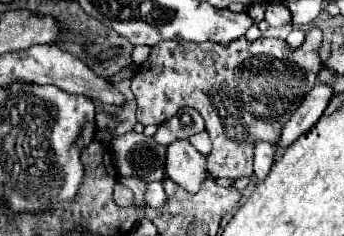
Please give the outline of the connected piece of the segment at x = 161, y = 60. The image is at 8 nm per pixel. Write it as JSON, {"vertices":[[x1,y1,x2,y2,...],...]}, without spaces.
{"vertices":[[312,27,310,33,306,35,306,41,302,43,302,47,298,49,292,49,286,41,282,39,256,39,252,43,248,43,244,37,242,39,236,39,234,43,230,43,230,47,218,47,218,43,174,43,174,41,164,41,164,43,158,43,152,47,152,53,150,53,150,59,146,63,140,65,140,69,136,71,136,75,132,77,132,93,136,95,136,101,138,101,138,121,142,125,160,125,162,121,170,119,176,115,179,109,182,107,194,107,204,123,206,123,206,131,210,133,210,139,212,139,212,151,210,155,206,157,206,169,214,175,214,177,230,177,230,179,240,179,240,177,252,177,252,153,254,153,254,147,258,141,268,141,272,145,278,143,280,139,280,133,282,133,282,127,286,123,286,119,290,119,290,115,298,109,298,105,302,103,302,99,310,93,310,89,314,87,316,83,316,77,322,69,322,59,318,55,318,49,322,45,322,31,318,27]]}

